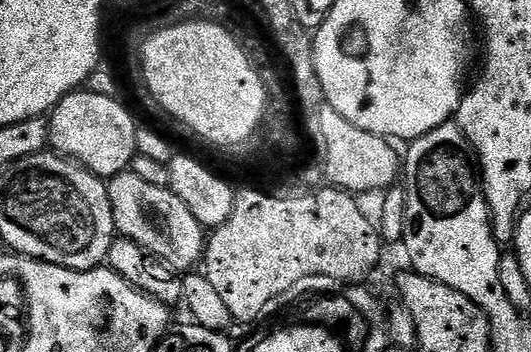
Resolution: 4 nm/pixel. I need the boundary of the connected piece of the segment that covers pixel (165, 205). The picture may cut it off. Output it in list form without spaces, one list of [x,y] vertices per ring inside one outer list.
[[[128,170],[120,172],[118,176],[110,177],[107,193],[111,199],[115,231],[119,236],[127,236],[133,242],[137,242],[137,246],[141,246],[154,259],[162,262],[176,274],[190,273],[194,269],[191,267],[202,261],[205,255],[205,229],[197,222],[197,218],[193,218],[193,214],[189,214],[189,206],[185,206],[185,202],[181,202],[181,198],[177,198],[177,194],[170,188],[149,186],[149,182],[141,182],[137,174]]]

